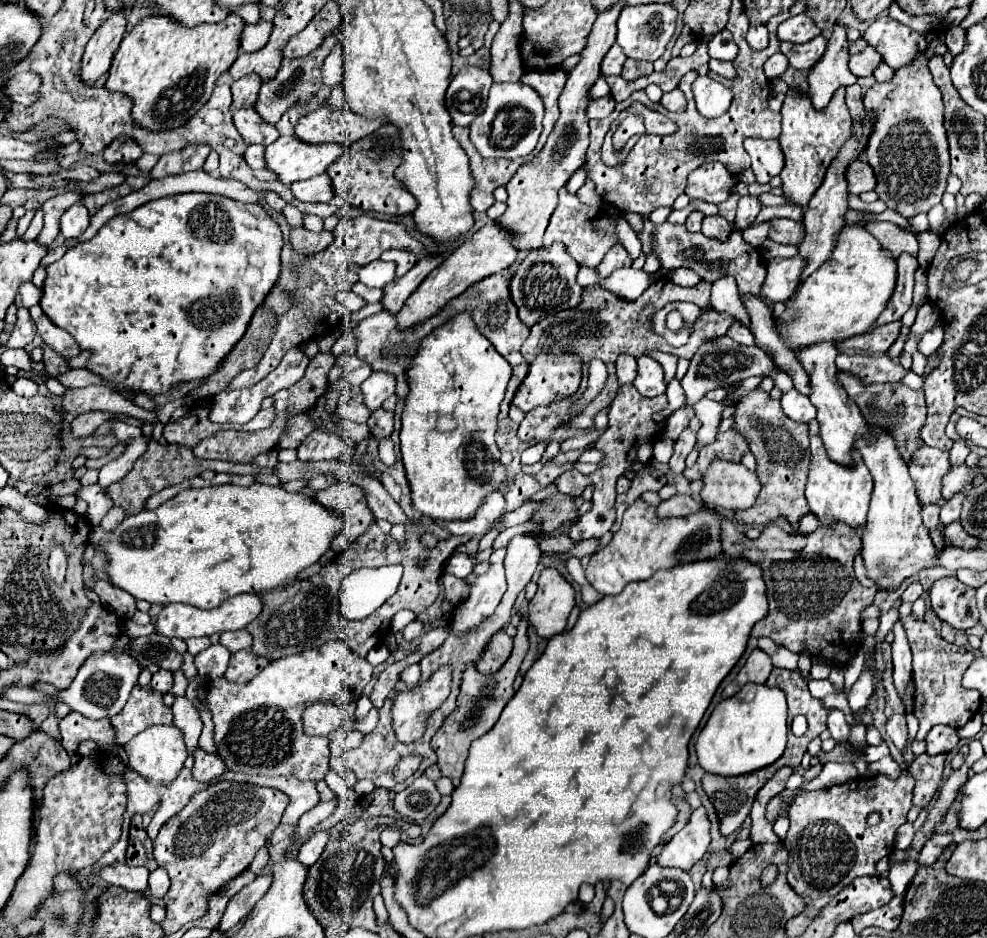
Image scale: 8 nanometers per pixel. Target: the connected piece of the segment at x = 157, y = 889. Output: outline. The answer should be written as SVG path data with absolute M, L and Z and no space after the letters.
M162 868L154 870L154 872L150 874L148 888L150 888L150 894L152 894L154 898L164 898L164 894L166 894L168 888L170 888L170 878L168 878L168 874L166 874Z

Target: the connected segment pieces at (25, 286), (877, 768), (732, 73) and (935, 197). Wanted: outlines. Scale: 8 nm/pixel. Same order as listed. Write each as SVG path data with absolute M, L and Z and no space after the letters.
M30 282L23 283L16 292L14 298L14 306L16 308L30 308L34 304L39 304L42 297L42 290L38 289Z
M888 756L888 758L882 758L874 764L868 764L868 770L876 776L876 774L888 774L890 778L898 778L900 776L900 766Z
M710 60L710 62L708 62L708 68L724 78L736 78L736 68L734 68L732 62Z
M920 52L916 62L896 70L888 84L874 84L864 94L864 106L876 110L876 130L868 140L866 160L876 170L876 192L890 210L910 218L940 204L950 174L948 140L944 128L942 94L932 82L928 58Z

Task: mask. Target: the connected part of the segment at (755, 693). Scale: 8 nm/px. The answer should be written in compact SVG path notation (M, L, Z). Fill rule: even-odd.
M748 682L748 686L744 686L736 696L722 700L714 708L706 726L702 728L702 732L694 744L700 768L704 772L718 774L718 776L742 776L742 774L750 774L750 772L756 772L756 770L762 770L762 768L774 764L784 754L786 740L788 740L786 716L788 716L788 706L784 702L782 690L768 690L768 686L756 686L756 684Z

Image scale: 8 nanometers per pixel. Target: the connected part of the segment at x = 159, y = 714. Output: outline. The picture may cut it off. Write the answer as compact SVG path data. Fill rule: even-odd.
M136 686L126 702L124 710L110 720L116 730L116 744L124 746L138 732L152 724L170 724L171 708L162 704L162 694L150 690L150 686Z

